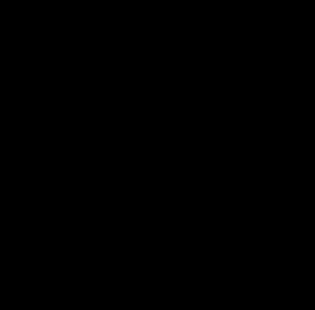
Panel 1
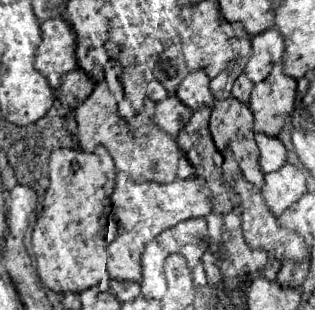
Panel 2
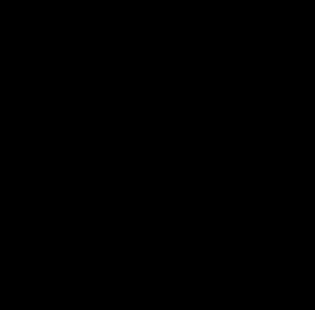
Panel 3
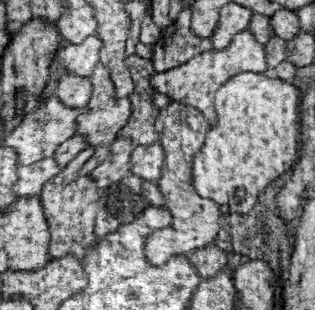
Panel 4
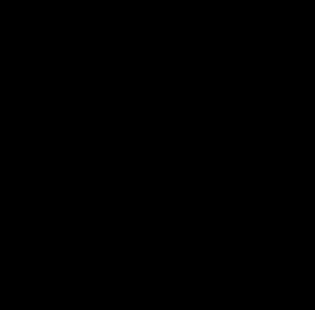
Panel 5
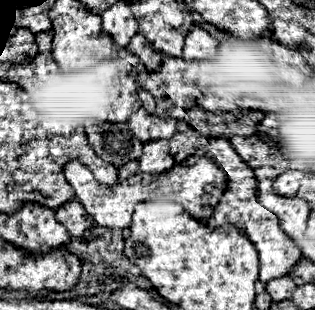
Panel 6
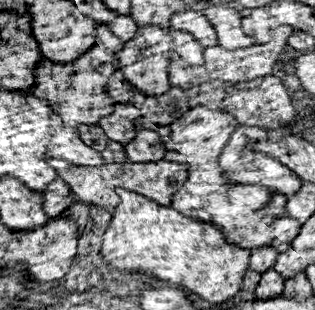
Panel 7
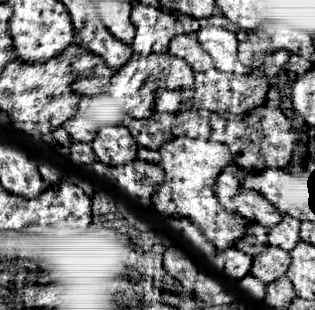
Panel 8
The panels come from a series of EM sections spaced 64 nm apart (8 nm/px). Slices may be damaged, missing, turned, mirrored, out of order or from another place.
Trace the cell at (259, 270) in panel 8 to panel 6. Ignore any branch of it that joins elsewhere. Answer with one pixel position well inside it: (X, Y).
(307, 297)

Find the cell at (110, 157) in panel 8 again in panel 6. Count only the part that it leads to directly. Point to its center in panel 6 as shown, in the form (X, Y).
(155, 158)

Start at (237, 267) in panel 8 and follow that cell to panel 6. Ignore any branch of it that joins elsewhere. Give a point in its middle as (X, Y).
(283, 289)

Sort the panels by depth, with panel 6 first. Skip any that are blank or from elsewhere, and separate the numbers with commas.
6, 4, 2, 7, 8

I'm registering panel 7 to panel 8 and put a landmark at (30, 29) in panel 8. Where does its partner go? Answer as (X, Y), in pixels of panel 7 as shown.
(48, 31)

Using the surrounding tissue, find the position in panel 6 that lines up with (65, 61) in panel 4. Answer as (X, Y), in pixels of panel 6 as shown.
(225, 35)

